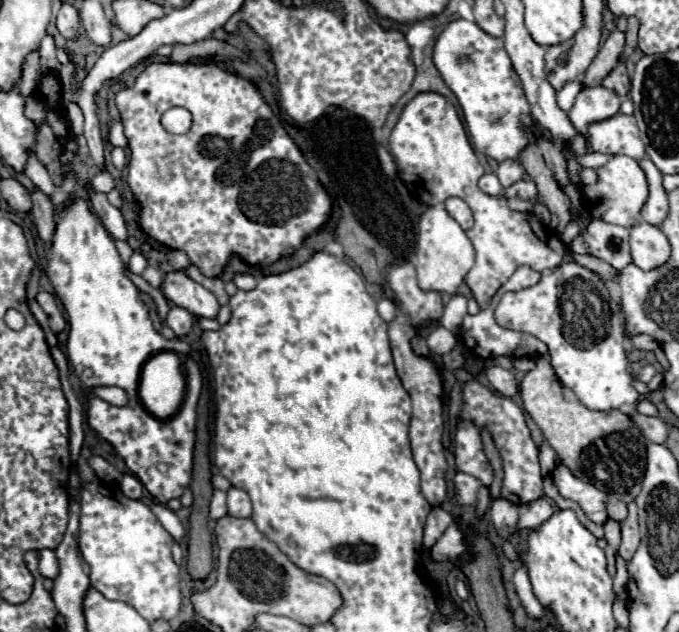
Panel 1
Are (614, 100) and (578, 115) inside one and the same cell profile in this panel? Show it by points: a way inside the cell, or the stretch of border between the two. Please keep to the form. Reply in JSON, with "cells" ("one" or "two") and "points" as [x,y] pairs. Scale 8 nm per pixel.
{"cells":"one","points":[[604,110]]}

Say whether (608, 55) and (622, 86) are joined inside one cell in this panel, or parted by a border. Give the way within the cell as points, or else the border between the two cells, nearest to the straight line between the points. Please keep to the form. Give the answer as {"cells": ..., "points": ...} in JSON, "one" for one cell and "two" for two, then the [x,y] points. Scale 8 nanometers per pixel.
{"cells":"two","points":[[602,84],[604,77],[618,64],[623,52]]}

